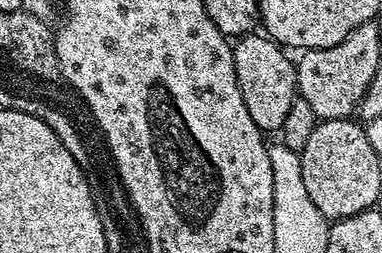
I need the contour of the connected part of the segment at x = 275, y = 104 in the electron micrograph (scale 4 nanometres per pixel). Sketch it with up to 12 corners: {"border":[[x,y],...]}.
{"border":[[263,33],[233,50],[245,109],[278,132],[297,97],[299,72]]}

